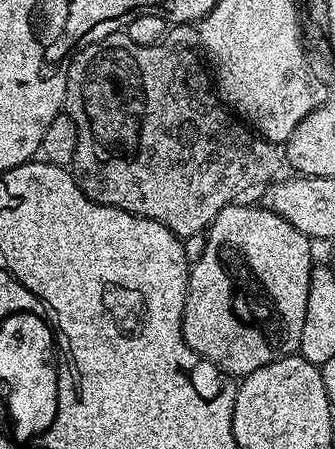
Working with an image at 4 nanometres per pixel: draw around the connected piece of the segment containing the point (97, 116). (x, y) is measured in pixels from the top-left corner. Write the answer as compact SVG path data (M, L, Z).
M170 26L163 41L159 41L155 45L135 45L135 41L131 41L131 37L127 37L124 33L108 35L94 43L84 44L72 56L67 70L69 76L65 90L65 107L67 114L75 121L79 133L79 145L75 149L71 167L75 172L78 185L91 201L102 203L108 207L118 207L132 215L142 215L148 219L159 221L184 240L195 233L205 231L215 216L240 196L237 195L240 191L245 191L248 187L253 186L256 188L258 185L264 185L278 178L280 171L277 170L280 169L281 163L283 167L283 155L278 144L267 141L263 136L258 135L240 118L234 117L228 106L221 102L214 84L211 82L210 72L203 62L202 52L199 50L199 31L196 26Z

